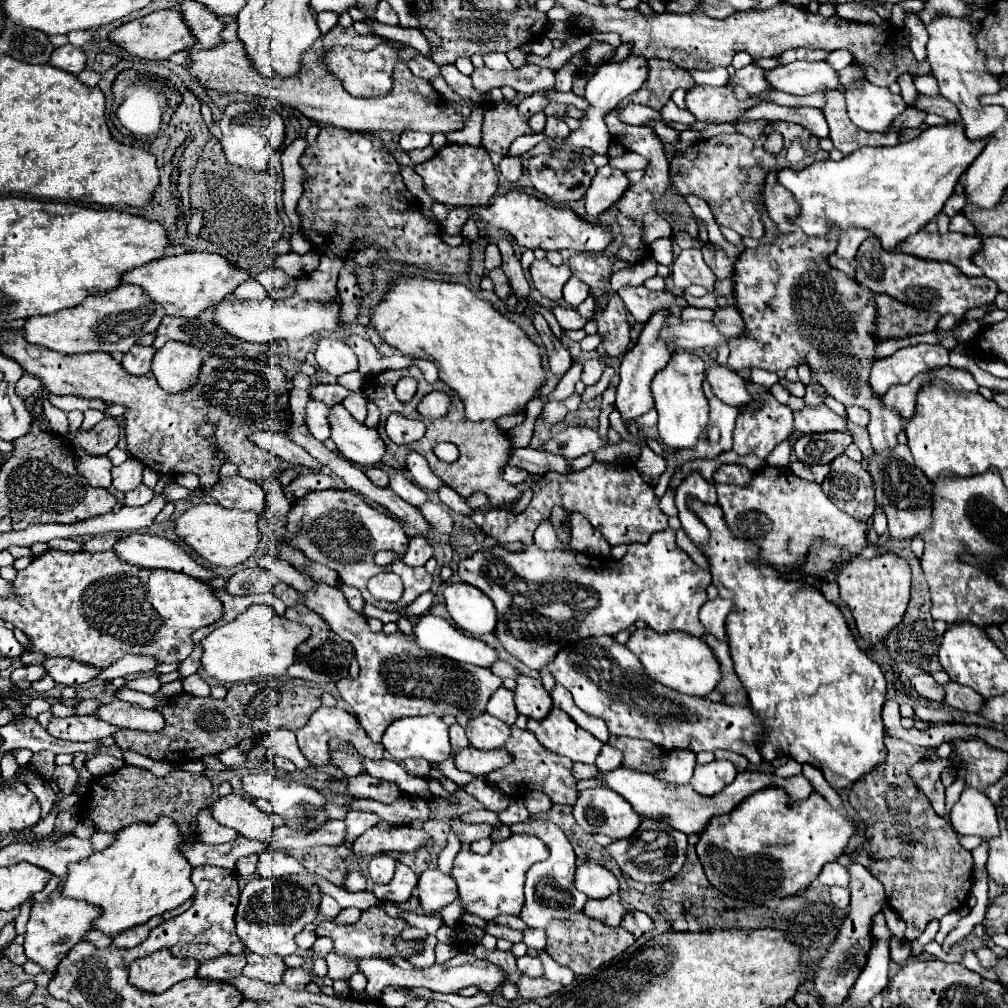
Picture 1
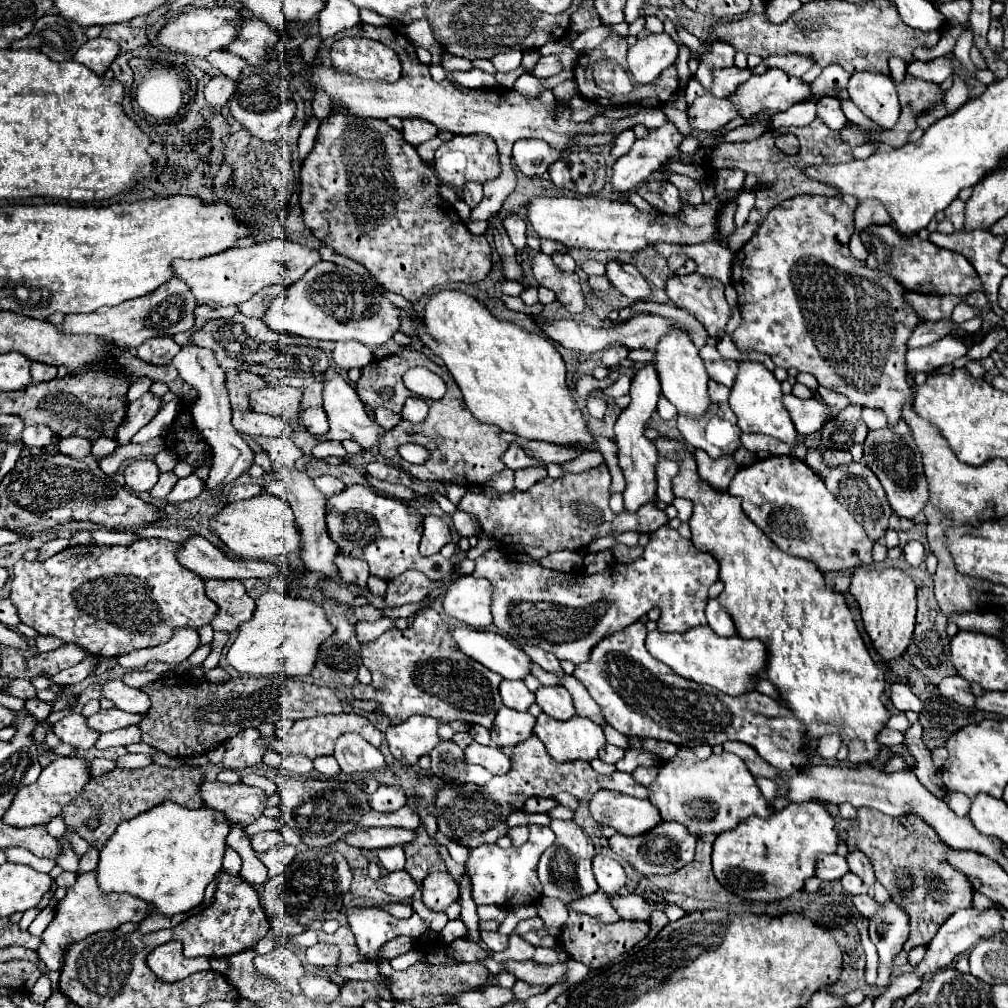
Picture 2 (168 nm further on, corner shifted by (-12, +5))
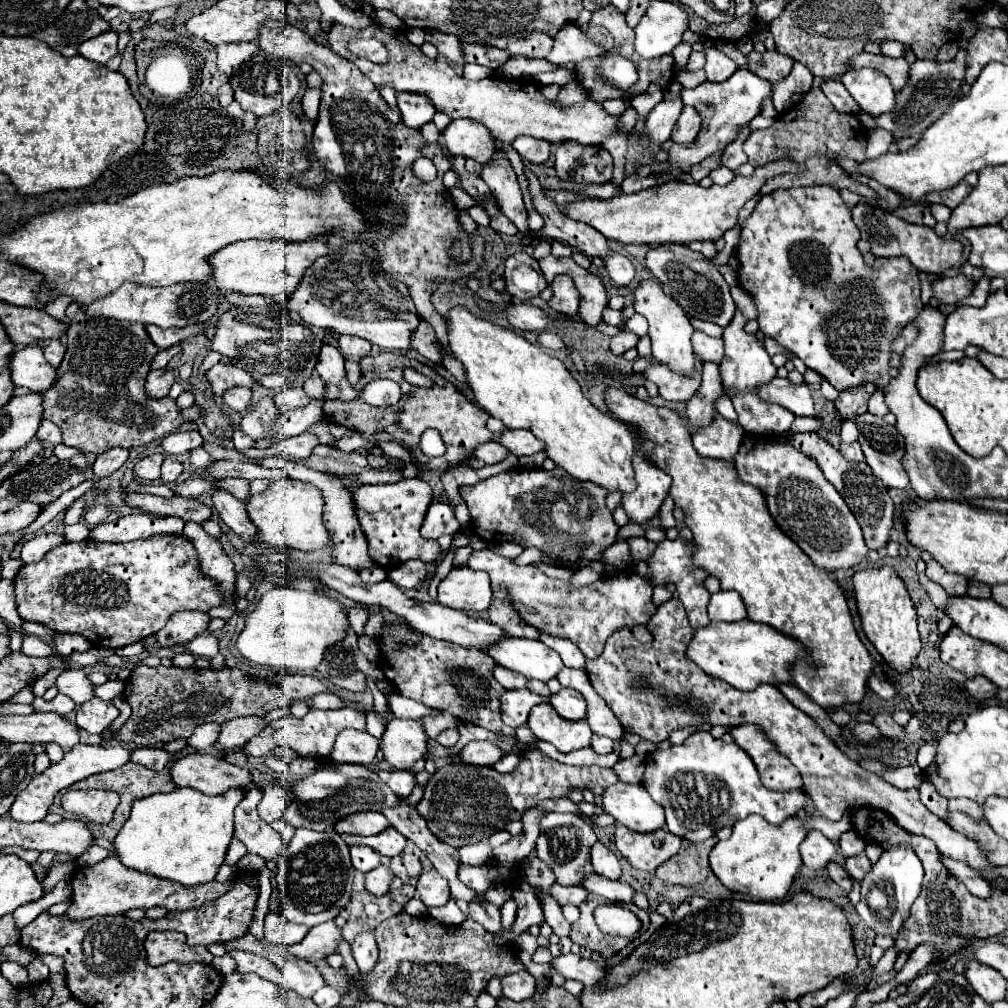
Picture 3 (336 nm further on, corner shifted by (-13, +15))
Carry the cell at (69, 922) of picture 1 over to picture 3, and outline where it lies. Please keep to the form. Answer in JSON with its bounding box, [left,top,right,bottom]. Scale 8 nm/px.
[66,855,230,921]

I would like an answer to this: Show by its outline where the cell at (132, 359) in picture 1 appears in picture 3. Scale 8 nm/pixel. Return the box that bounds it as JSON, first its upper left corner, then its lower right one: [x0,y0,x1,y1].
[146,322,211,349]

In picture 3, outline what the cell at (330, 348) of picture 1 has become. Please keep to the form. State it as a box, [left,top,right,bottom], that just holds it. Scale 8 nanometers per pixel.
[338,335,372,359]

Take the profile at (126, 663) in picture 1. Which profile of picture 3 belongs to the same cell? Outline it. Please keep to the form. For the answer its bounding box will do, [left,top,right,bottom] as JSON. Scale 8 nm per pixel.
[156,611,210,647]

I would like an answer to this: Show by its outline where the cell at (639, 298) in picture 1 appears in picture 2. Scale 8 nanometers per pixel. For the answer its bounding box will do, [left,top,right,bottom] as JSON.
[605,259,651,301]

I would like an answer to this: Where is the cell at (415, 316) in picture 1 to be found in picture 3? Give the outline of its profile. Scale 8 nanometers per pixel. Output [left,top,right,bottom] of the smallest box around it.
[448,305,636,491]

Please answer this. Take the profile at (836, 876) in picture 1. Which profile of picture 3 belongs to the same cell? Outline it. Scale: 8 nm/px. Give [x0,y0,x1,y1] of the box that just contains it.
[800,831,838,871]

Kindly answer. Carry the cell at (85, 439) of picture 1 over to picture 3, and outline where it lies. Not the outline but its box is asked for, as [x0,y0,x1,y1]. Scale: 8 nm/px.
[146,369,174,399]

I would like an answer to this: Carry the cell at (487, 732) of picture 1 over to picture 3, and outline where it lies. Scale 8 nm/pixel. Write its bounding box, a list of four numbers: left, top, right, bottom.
[500,689,548,729]

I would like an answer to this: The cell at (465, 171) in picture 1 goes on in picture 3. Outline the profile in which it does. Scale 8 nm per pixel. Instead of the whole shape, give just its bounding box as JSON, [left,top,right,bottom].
[442,121,496,165]

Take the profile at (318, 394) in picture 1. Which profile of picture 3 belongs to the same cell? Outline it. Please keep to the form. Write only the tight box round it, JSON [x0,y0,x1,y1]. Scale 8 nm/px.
[276,387,312,413]

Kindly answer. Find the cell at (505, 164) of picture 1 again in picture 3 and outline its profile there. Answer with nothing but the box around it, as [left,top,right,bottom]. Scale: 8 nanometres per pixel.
[512,135,550,163]

